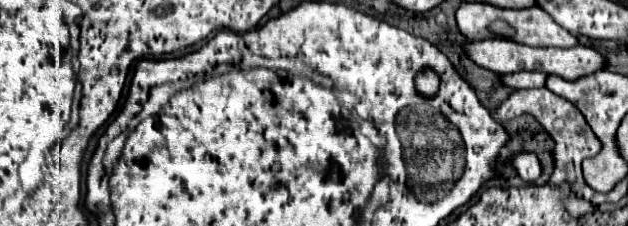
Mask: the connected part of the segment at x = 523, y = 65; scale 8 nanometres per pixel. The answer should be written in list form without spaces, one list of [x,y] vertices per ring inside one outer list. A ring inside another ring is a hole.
[[[485,39],[485,41],[471,41],[463,45],[465,55],[479,67],[489,69],[493,73],[515,73],[515,71],[545,71],[547,75],[559,75],[563,79],[575,79],[583,77],[587,73],[595,73],[605,67],[605,59],[599,51],[591,47],[571,47],[571,49],[553,49],[553,47],[527,47],[521,43],[515,43],[511,39]]]

